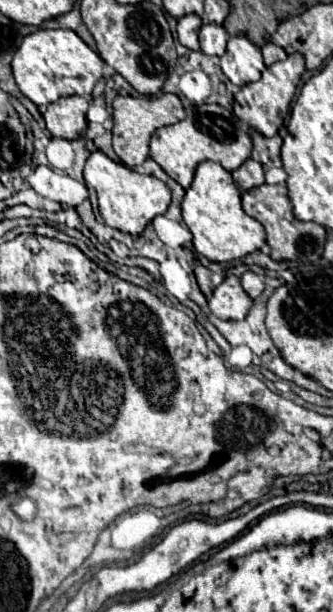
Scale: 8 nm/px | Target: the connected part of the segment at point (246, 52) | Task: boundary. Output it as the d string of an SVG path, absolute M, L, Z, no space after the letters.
M232 37L228 41L226 53L220 57L220 67L224 75L234 85L246 85L258 81L266 65L262 63L262 53L246 37Z

